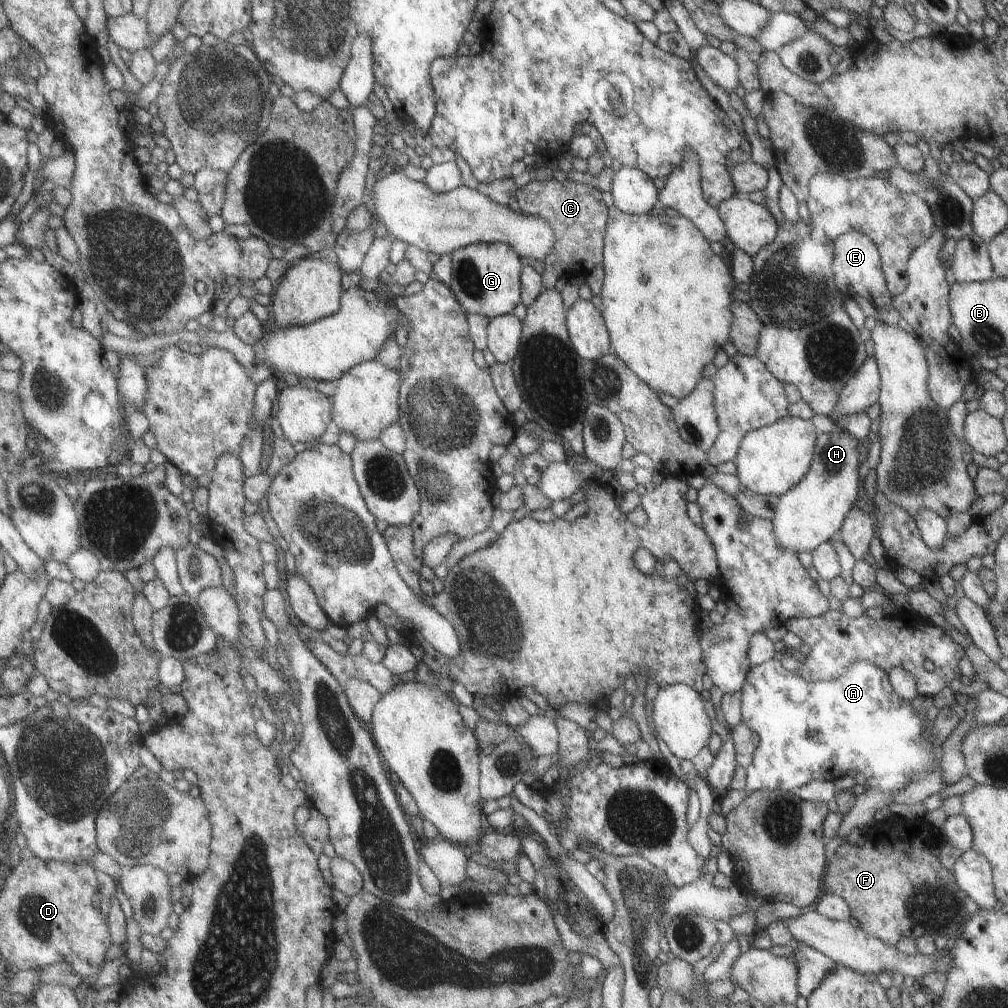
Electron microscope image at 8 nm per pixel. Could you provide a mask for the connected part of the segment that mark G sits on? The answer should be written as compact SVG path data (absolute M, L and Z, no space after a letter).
M480 242L459 248L453 252L452 257L452 292L458 296L460 304L466 308L468 314L480 314L491 319L512 313L521 302L521 272L524 265L518 252L514 252L514 248L502 242Z

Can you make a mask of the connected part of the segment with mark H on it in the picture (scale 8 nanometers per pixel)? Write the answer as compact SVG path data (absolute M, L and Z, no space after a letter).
M845 431L842 434L839 432L817 433L814 456L808 474L792 490L778 497L775 513L771 516L772 526L774 526L772 534L778 546L782 546L784 550L792 550L792 552L811 552L819 544L830 541L839 530L858 499L860 462L857 446L859 443L856 436Z

